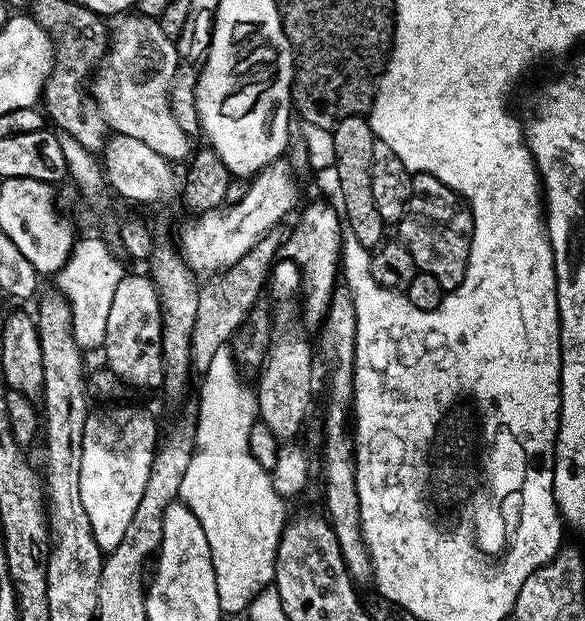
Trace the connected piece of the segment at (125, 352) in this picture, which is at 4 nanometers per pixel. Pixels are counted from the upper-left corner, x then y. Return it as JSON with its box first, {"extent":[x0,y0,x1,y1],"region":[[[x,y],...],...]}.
{"extent":[104,275,165,389],"region":[[[125,275],[112,296],[111,311],[107,316],[104,368],[112,371],[121,380],[122,386],[134,385],[137,389],[158,389],[165,384],[163,359],[161,358],[161,304],[157,289],[148,276],[131,277]]]}

